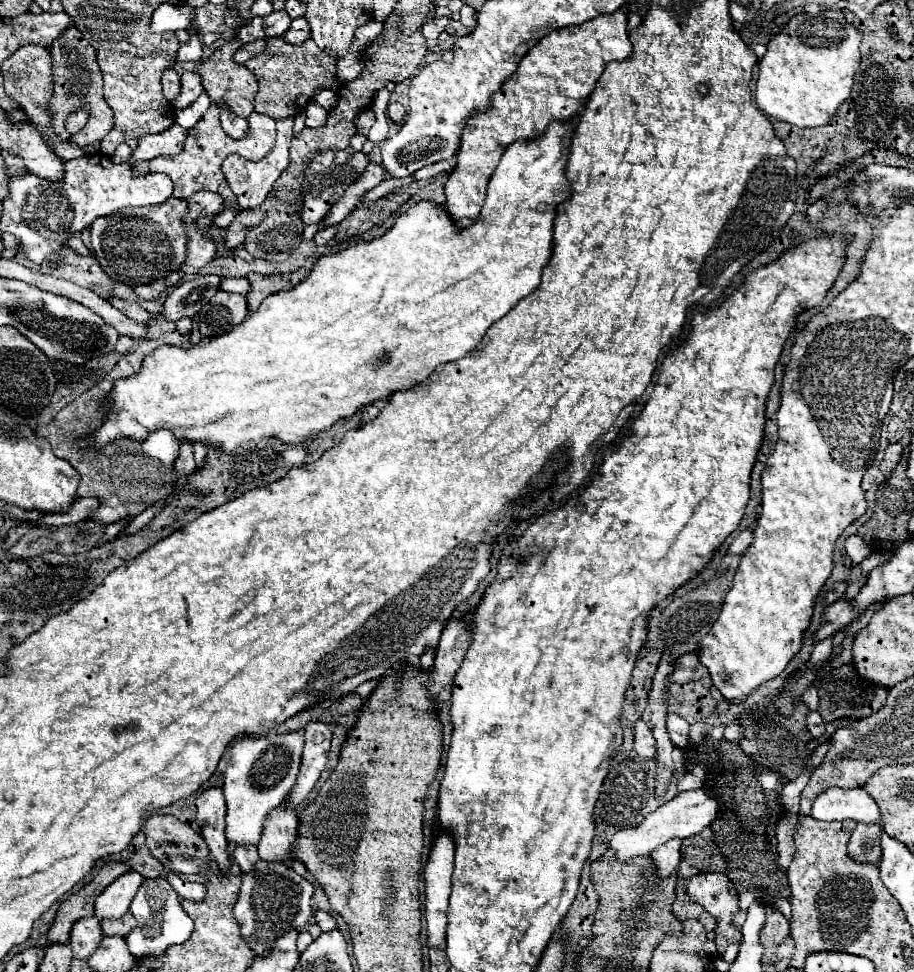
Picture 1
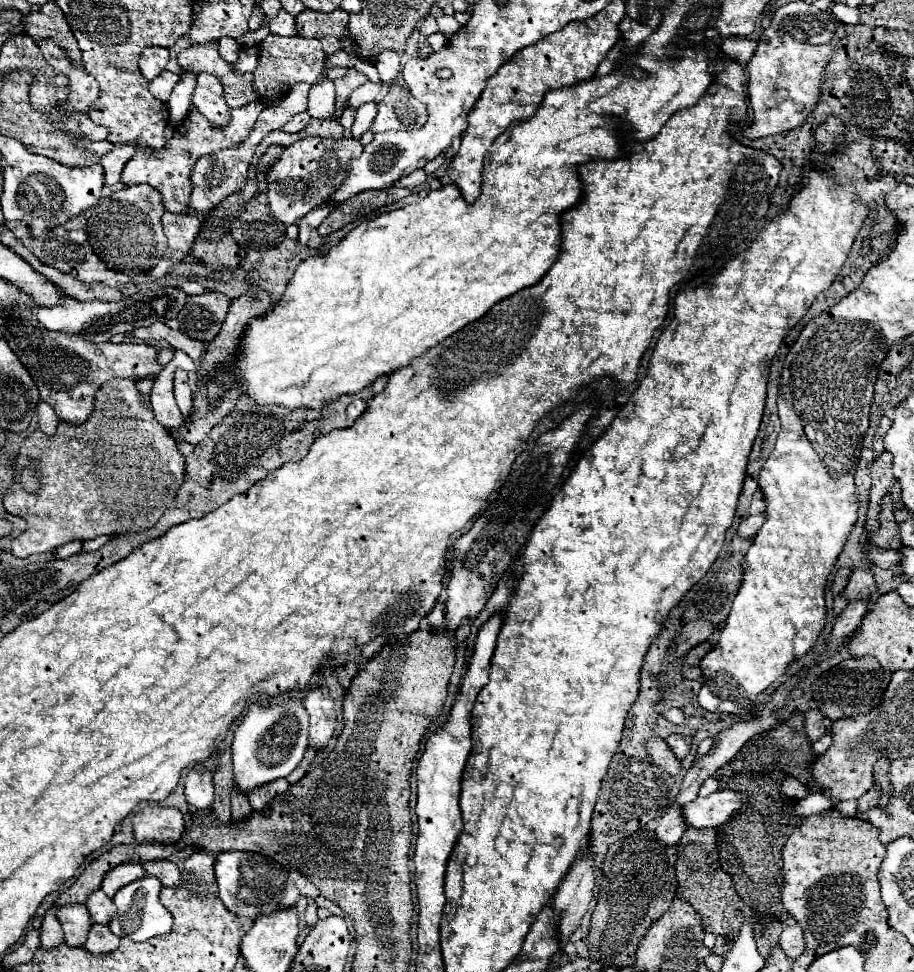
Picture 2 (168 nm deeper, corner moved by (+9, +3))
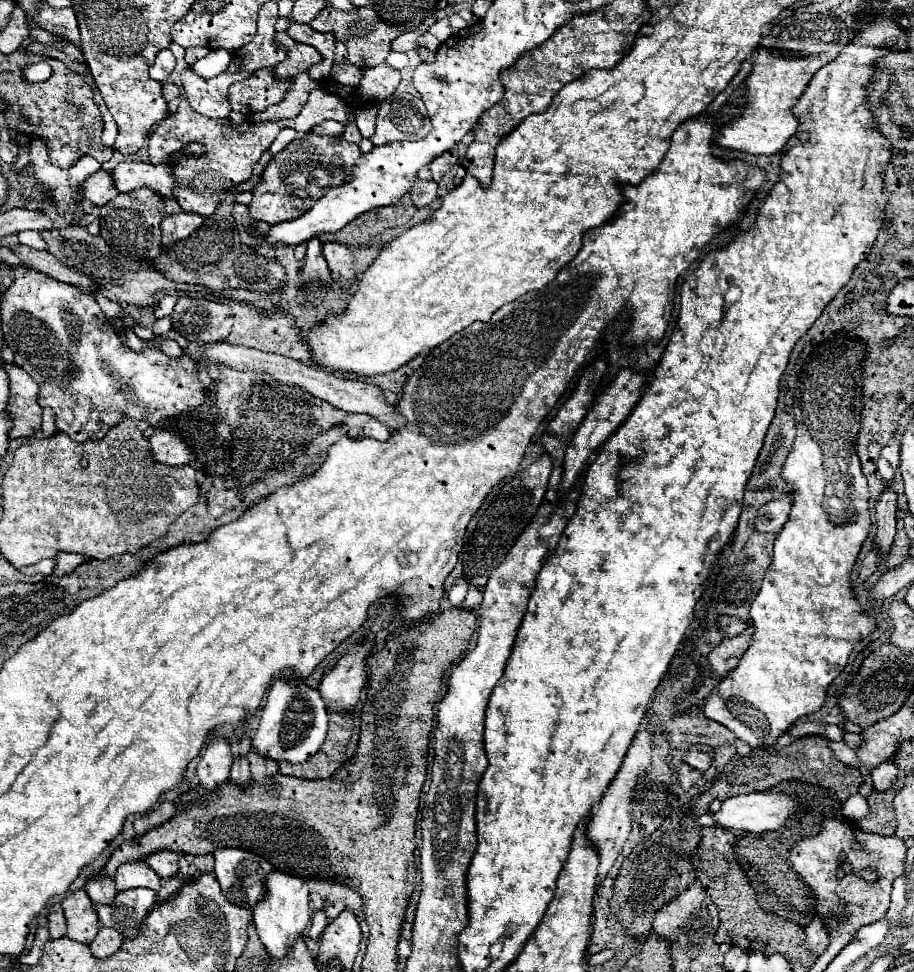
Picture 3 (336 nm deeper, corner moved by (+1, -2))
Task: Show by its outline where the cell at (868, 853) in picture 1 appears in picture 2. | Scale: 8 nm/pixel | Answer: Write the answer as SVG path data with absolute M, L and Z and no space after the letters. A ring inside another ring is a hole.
M873 783L873 787L857 801L859 803L859 811L867 811L867 809L871 809L871 807L875 807L877 805L877 801L879 801L879 797L881 797L881 789Z

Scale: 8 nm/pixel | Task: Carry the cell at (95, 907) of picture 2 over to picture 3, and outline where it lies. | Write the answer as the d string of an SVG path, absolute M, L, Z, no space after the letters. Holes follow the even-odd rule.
M95 874L93 878L87 880L85 884L85 892L89 894L89 898L93 900L95 906L113 906L113 900L115 900L115 882L113 878L107 878L107 876L101 876L101 874Z

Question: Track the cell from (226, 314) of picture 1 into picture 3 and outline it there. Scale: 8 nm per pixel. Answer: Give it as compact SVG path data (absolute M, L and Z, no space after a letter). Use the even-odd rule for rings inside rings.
M181 296L173 314L173 330L189 342L223 342L231 332L231 310L227 304Z

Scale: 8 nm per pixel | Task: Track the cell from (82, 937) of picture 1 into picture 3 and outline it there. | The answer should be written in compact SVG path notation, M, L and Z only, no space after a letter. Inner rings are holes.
M75 890L67 894L63 900L63 910L67 918L67 936L81 944L91 944L99 930L99 918L87 892Z

